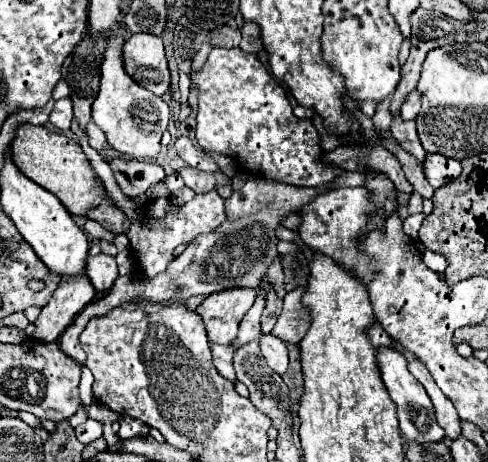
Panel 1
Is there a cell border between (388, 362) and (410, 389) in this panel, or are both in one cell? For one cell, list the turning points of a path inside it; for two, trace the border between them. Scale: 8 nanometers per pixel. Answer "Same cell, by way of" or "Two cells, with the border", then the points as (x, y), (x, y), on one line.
Same cell, by way of (403, 374)

